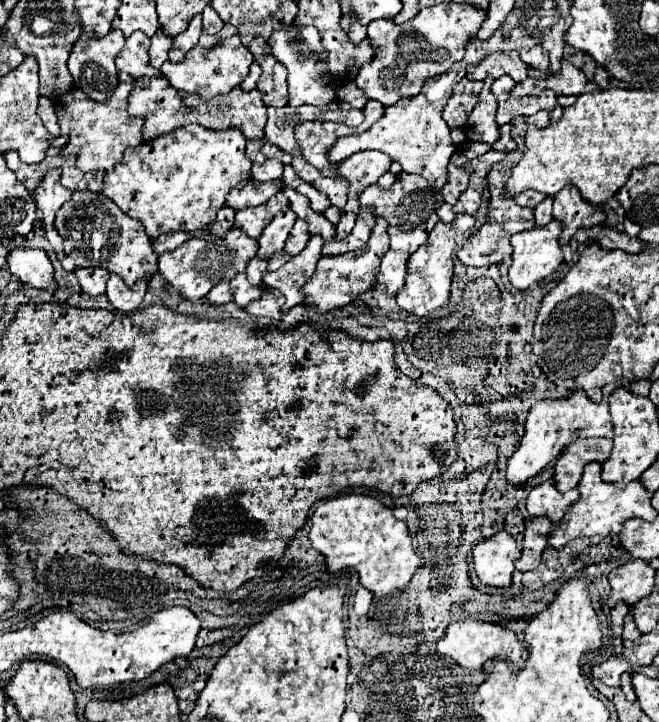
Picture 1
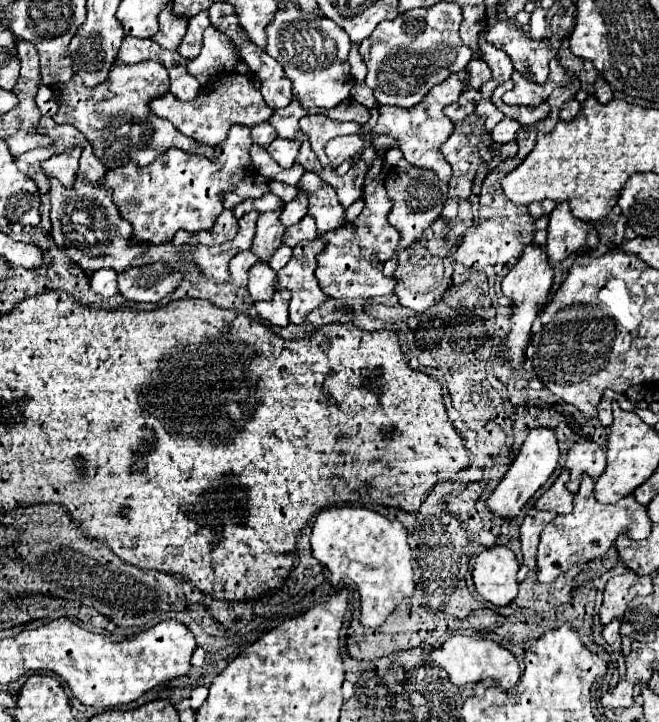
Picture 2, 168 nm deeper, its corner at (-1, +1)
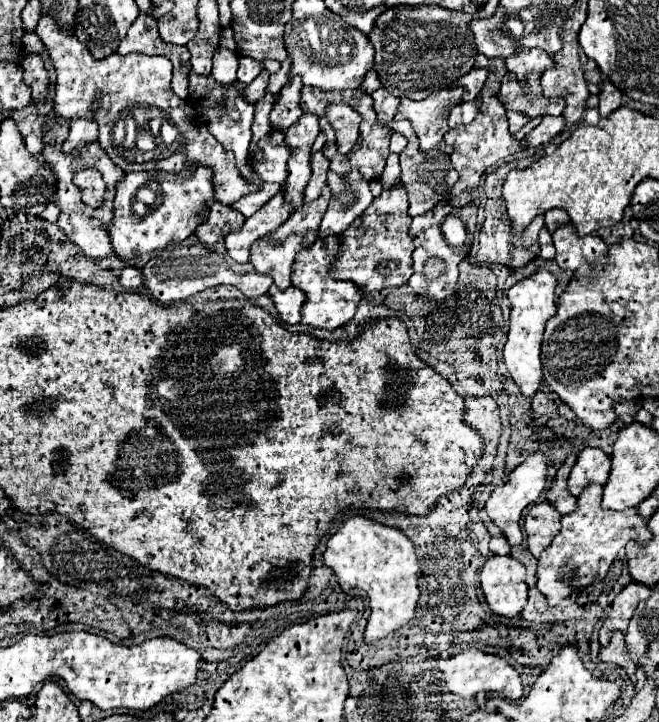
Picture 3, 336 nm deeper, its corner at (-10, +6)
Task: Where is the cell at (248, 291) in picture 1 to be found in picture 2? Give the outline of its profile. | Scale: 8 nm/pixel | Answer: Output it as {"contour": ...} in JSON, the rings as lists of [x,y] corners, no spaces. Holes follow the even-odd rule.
{"contour":[[[257,261],[249,269],[249,285],[247,287],[249,287],[253,301],[273,299],[273,293],[275,293],[275,287],[277,287],[277,273],[267,263]]]}

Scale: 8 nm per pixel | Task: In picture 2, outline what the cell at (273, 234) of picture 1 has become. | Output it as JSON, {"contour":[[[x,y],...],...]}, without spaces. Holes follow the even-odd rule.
{"contour":[[[299,189],[297,199],[289,201],[289,203],[285,205],[285,209],[283,209],[283,213],[281,213],[281,223],[283,223],[285,227],[291,227],[291,225],[299,223],[305,215],[307,215],[307,195],[305,195],[305,191]]]}

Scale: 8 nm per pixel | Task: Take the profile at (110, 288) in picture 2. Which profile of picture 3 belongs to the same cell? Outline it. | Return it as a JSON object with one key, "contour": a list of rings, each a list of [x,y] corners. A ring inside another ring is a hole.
{"contour":[[[126,266],[122,268],[122,274],[120,274],[120,284],[126,288],[126,290],[136,290],[138,286],[142,286],[142,274],[136,266]]]}

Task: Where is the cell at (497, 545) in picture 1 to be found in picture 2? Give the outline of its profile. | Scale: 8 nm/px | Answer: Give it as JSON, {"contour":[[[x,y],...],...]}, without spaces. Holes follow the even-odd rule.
{"contour":[[[489,547],[477,555],[473,565],[475,591],[495,607],[505,607],[517,597],[519,563],[507,547]]]}

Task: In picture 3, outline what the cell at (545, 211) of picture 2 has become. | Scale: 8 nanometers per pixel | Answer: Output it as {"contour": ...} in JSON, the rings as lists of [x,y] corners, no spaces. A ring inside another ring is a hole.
{"contour":[[[552,208],[552,210],[548,210],[544,214],[544,218],[546,218],[546,228],[550,232],[554,232],[558,226],[562,226],[562,224],[566,224],[570,220],[570,216],[568,216],[568,212],[564,208]]]}

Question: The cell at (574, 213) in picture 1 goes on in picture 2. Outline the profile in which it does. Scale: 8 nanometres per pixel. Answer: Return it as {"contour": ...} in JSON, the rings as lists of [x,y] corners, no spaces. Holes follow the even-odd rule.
{"contour":[[[559,203],[557,209],[549,215],[547,227],[547,257],[555,263],[567,259],[573,253],[579,253],[583,247],[595,249],[599,245],[595,225],[589,225],[573,217],[567,203]]]}

